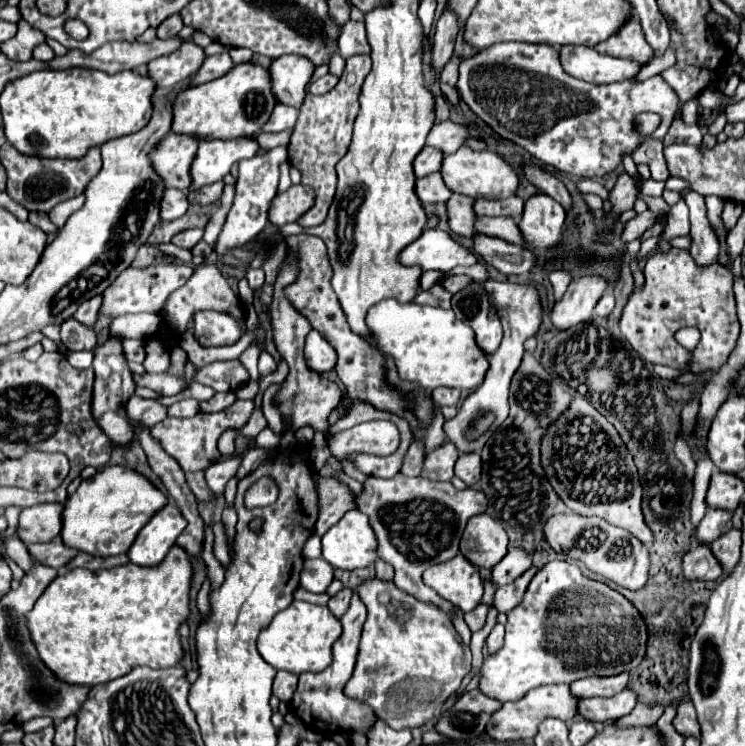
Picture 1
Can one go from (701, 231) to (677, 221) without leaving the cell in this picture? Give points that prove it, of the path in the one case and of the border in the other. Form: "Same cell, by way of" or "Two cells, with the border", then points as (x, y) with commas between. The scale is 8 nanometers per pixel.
Two cells, with the border (688, 189), (688, 192), (684, 194), (684, 202), (686, 202), (688, 208), (690, 209), (691, 230), (689, 235)

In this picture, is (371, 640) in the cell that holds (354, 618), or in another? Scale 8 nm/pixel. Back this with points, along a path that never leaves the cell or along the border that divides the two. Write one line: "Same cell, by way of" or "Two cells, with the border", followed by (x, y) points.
Two cells, with the border (354, 592), (358, 594), (360, 600), (364, 603), (367, 615), (359, 643), (356, 665), (352, 677), (348, 680), (345, 688)

